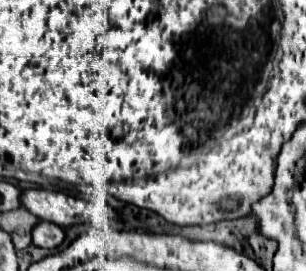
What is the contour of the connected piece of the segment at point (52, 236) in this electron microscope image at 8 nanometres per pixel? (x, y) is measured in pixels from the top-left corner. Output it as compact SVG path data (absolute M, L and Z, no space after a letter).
M41 222L41 226L37 224L33 228L33 244L39 248L57 248L61 246L61 242L65 240L65 232L63 228L51 224L51 222Z

